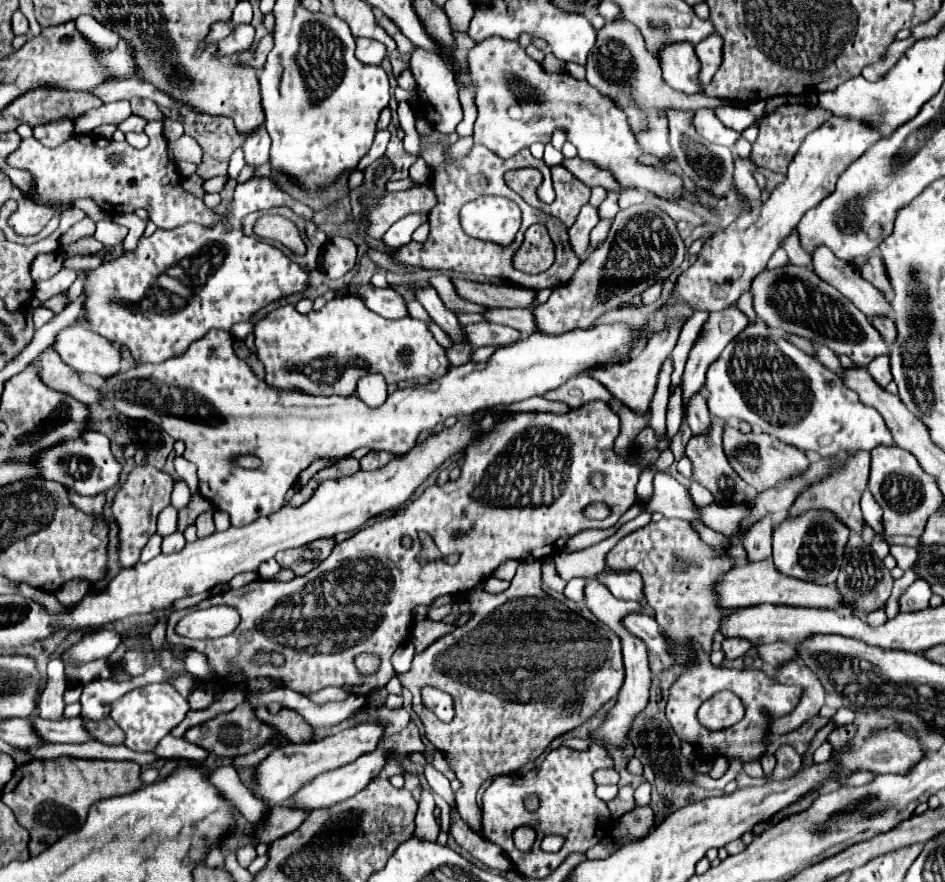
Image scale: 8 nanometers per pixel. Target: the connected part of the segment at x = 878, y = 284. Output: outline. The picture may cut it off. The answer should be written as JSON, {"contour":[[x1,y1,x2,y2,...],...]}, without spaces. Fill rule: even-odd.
{"contour":[[879,252,867,256,867,260,861,266,861,274,879,292,883,292,885,298,891,298,893,296,893,290,891,290,891,284,889,284,889,278,887,278,887,272,885,272,885,266,883,266,883,260,881,260,881,254]]}

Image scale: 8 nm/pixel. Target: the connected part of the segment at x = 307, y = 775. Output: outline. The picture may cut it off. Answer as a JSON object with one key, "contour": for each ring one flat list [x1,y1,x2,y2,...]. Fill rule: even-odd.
{"contour":[[363,720,357,726,341,730,335,736,327,736,321,740,317,738,317,740,311,740,305,744,287,744,287,746,277,748,257,766,255,782,257,782,259,798,271,800,271,802,283,802,289,796,293,796,295,790,299,790,299,786,303,786,303,782,311,782,311,778,315,778,327,770,337,770,339,766,353,762,355,758,363,756,365,752,375,750,379,740,383,738,385,724,387,724,385,720]]}

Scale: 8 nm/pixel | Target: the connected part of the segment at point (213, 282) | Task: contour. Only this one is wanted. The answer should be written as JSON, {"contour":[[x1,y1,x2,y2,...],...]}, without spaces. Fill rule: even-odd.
{"contour":[[253,176,251,180,237,184,233,202,225,214,225,222,217,222,215,226,199,226,191,222,173,230,157,230,149,238,143,236,135,252,123,254,117,260,103,262,99,268,89,270,89,278,85,282,85,316,89,328,113,344,125,344,139,364,157,364,183,354,191,342,203,338,203,334,213,328,229,332,233,324,249,322,253,314,257,314,267,304,293,294,305,294,309,288,307,270,303,270,299,264,289,260,285,254,281,254,281,250,269,246,267,242,257,242,255,238,247,238,243,234,241,224,247,214,275,206,287,206,297,216,313,220,313,210,283,192,275,180],[171,266,181,266,185,270,189,286,167,276]]}

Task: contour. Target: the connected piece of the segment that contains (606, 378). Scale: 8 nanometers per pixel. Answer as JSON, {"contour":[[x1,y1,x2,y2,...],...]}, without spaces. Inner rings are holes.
{"contour":[[679,318,679,322,667,322,667,326,661,332,653,332,653,336,647,340,647,344,643,348,639,348,637,354,629,362,617,364,617,366,607,366,607,368,587,370,585,374,591,374,593,380,603,384,611,392,611,396,621,400,627,408,631,408,637,414,645,414,649,404,651,404,651,398,655,394,655,386,657,386,657,376,659,376,661,364,665,362,665,358,675,348,675,342,679,338,679,330,681,330,683,322,685,322,685,318]]}

